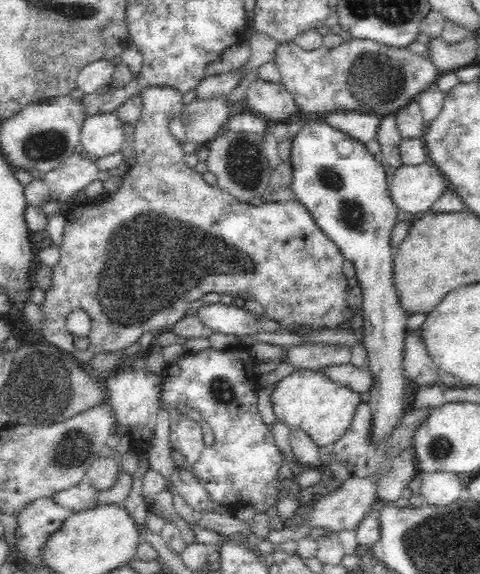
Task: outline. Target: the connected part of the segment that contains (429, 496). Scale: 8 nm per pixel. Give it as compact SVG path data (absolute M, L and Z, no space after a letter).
M419 471L420 494L425 504L444 506L459 498L463 486L456 473L450 471Z

